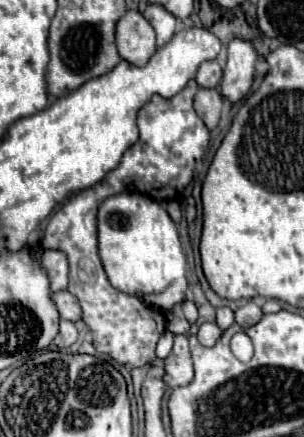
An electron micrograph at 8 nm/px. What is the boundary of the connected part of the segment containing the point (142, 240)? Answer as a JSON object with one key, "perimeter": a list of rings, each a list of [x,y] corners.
{"perimeter":[[[128,191],[109,196],[97,210],[97,238],[99,258],[109,282],[117,290],[125,294],[135,292],[147,304],[159,306],[165,312],[185,300],[187,260],[175,222],[155,200],[139,192]]]}

